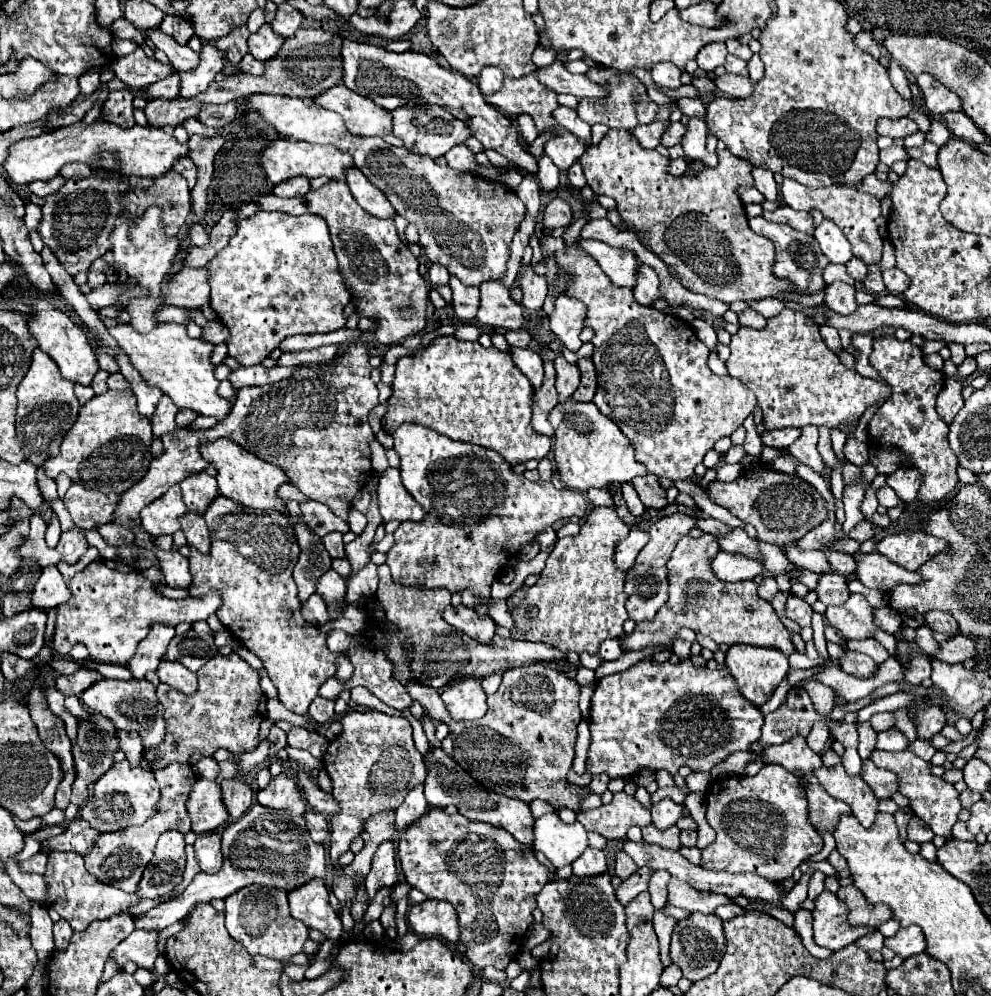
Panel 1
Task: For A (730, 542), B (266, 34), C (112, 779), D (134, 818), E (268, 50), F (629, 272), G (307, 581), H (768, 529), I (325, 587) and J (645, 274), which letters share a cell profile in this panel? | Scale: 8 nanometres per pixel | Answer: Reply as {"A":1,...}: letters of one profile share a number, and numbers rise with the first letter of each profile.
{"A":1,"B":2,"C":3,"D":3,"E":2,"F":4,"G":5,"H":6,"I":7,"J":8}

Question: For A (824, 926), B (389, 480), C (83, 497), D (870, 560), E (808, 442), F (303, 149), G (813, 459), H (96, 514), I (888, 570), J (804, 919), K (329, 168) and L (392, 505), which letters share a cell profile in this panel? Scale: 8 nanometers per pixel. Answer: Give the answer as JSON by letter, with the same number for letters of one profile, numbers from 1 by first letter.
{"A":1,"B":2,"C":3,"D":4,"E":5,"F":6,"G":5,"H":3,"I":4,"J":7,"K":6,"L":2}

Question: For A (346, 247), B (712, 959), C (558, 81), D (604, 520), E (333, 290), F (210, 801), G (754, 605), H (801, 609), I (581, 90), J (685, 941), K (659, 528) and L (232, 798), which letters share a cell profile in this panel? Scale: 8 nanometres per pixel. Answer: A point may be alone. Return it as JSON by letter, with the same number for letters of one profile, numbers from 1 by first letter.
{"A":1,"B":2,"C":3,"D":4,"E":5,"F":6,"G":7,"H":8,"I":3,"J":2,"K":9,"L":10}

